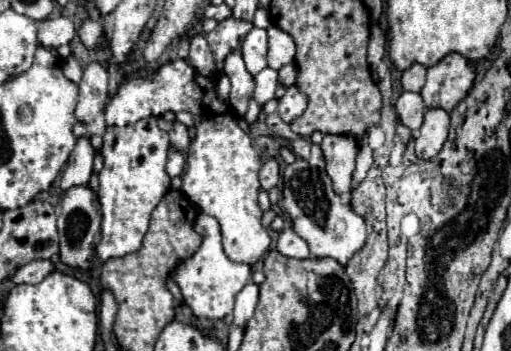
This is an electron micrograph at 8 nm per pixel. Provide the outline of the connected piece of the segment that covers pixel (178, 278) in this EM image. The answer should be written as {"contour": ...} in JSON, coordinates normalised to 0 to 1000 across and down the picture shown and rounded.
{"contour":[[[389,607],[378,635],[378,652],[393,670],[393,698],[374,732],[346,749],[335,789],[342,795],[342,806],[354,823],[358,863],[378,886],[378,897],[386,909],[432,915],[456,892],[460,840],[491,795],[491,755],[456,749],[440,732],[440,715],[432,709],[432,652],[429,652],[429,635],[421,618]]]}

